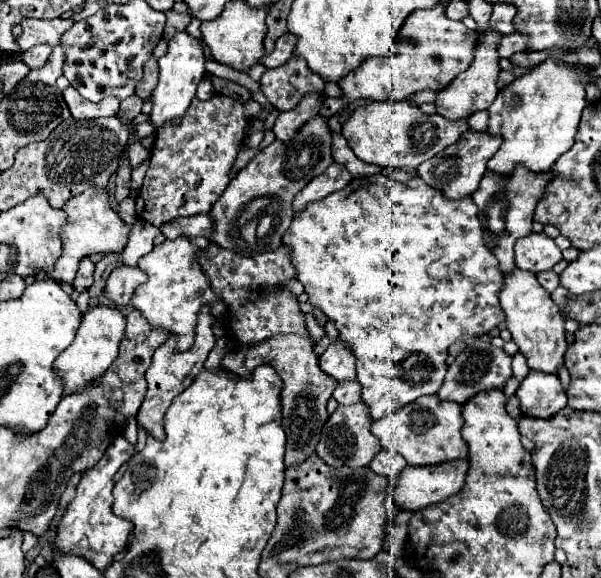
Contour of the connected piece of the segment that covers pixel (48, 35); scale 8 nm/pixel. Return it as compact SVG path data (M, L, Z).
M24 18L20 22L22 36L18 38L18 46L22 52L36 46L36 44L56 46L56 44L60 44L62 34L72 28L72 24L74 24L72 20L64 20L64 18L54 18L54 20Z

